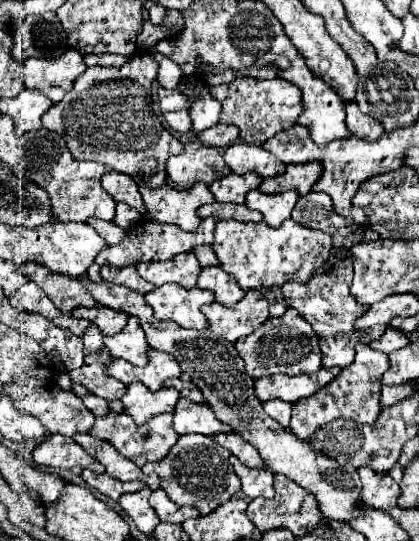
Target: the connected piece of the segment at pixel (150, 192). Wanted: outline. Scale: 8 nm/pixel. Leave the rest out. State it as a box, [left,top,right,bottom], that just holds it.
[142,183,214,231]

